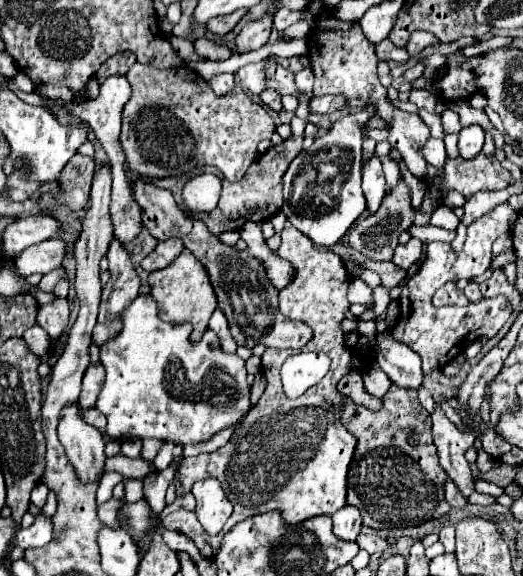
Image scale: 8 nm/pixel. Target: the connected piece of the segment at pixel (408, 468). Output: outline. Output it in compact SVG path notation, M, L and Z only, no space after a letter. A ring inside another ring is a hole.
M396 385L382 397L384 405L380 411L368 411L362 405L354 405L350 399L344 401L342 423L350 433L356 435L358 447L348 471L348 503L356 505L362 513L362 523L374 529L402 529L402 527L416 527L430 517L442 517L450 511L448 501L444 499L444 481L446 473L438 463L436 445L432 436L432 420L430 413L420 405L414 389L400 389ZM416 433L418 443L408 445L406 435Z

